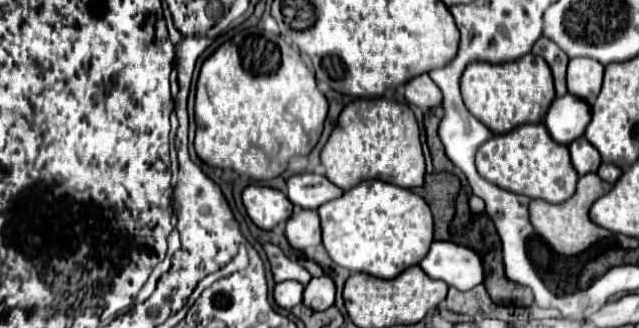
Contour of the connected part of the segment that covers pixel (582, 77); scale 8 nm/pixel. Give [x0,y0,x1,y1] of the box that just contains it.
[567,58,603,106]

